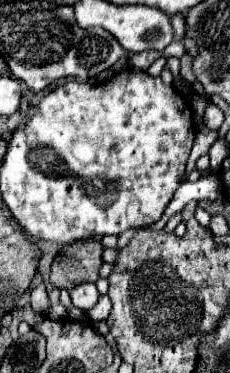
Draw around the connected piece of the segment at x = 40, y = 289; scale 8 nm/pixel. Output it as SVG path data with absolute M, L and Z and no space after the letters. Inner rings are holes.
M40 284L36 286L32 292L30 292L30 304L36 312L44 312L50 308L50 300L48 300L48 294L46 294L46 286Z

